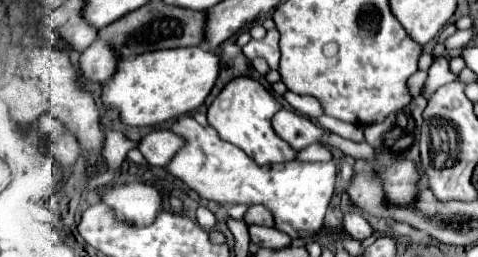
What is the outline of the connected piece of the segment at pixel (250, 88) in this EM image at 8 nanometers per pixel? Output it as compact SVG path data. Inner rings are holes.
M237 77L231 83L227 83L227 87L211 103L207 111L207 121L209 127L213 127L223 141L241 147L255 163L259 165L281 163L281 161L295 159L297 151L289 143L285 143L271 125L271 119L279 109L281 109L279 101L259 81L249 77Z

